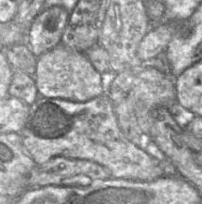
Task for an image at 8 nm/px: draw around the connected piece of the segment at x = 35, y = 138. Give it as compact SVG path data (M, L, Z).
M107 91L85 102L39 96L31 105L26 123L19 133L24 147L37 165L63 156L101 164L113 178L152 181L165 176L161 160L126 138Z

